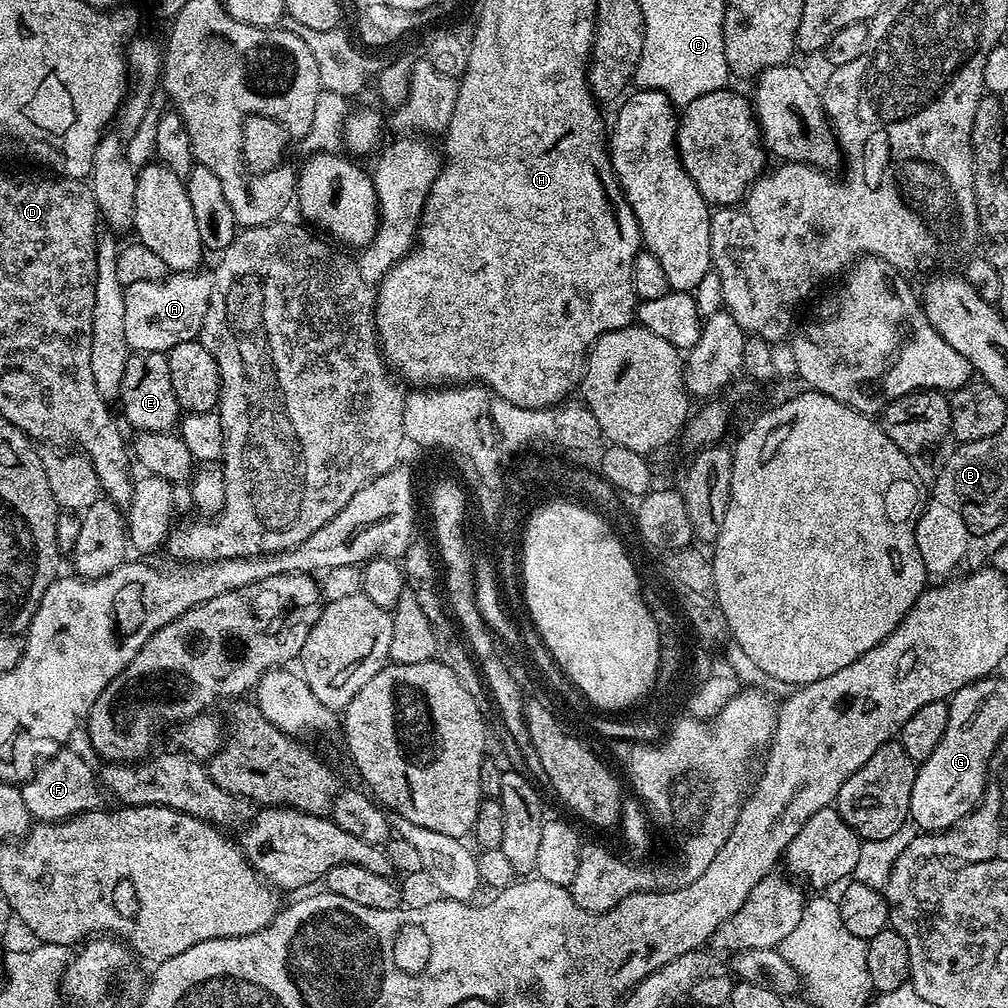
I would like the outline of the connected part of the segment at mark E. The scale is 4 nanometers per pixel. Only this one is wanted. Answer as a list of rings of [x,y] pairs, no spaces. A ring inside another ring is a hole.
[[[132,352],[126,362],[126,375],[122,377],[118,407],[124,411],[123,423],[141,432],[171,432],[182,415],[178,398],[174,394],[174,382],[170,378],[170,362],[163,352]]]

